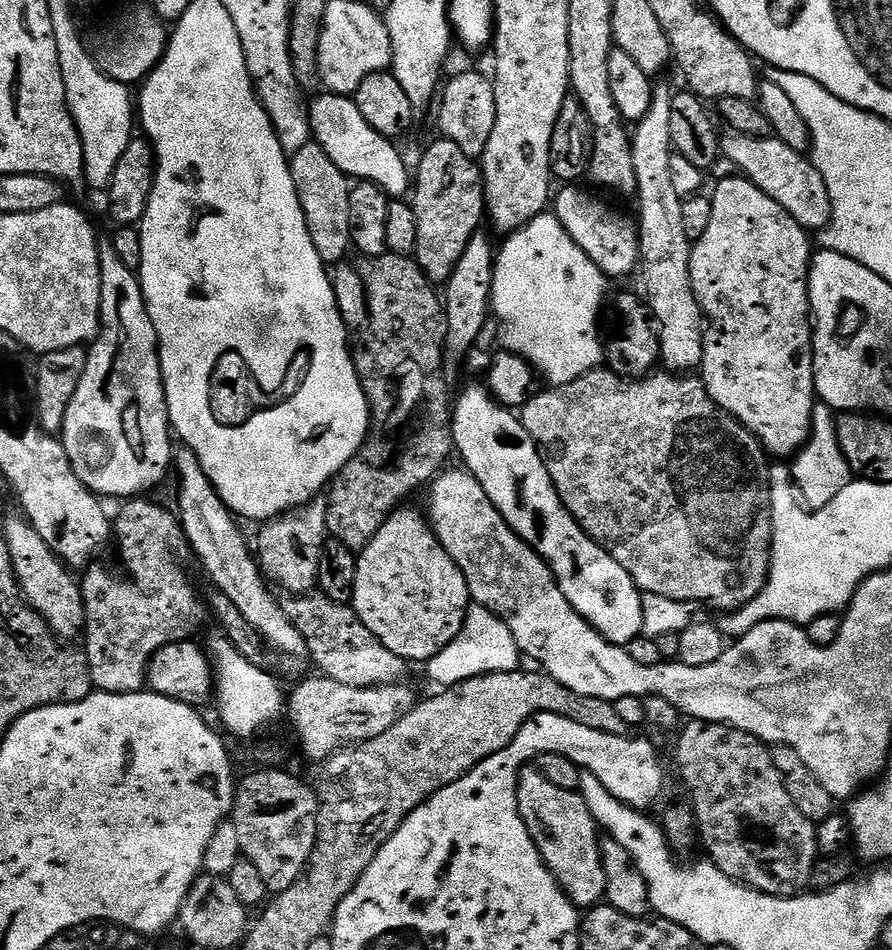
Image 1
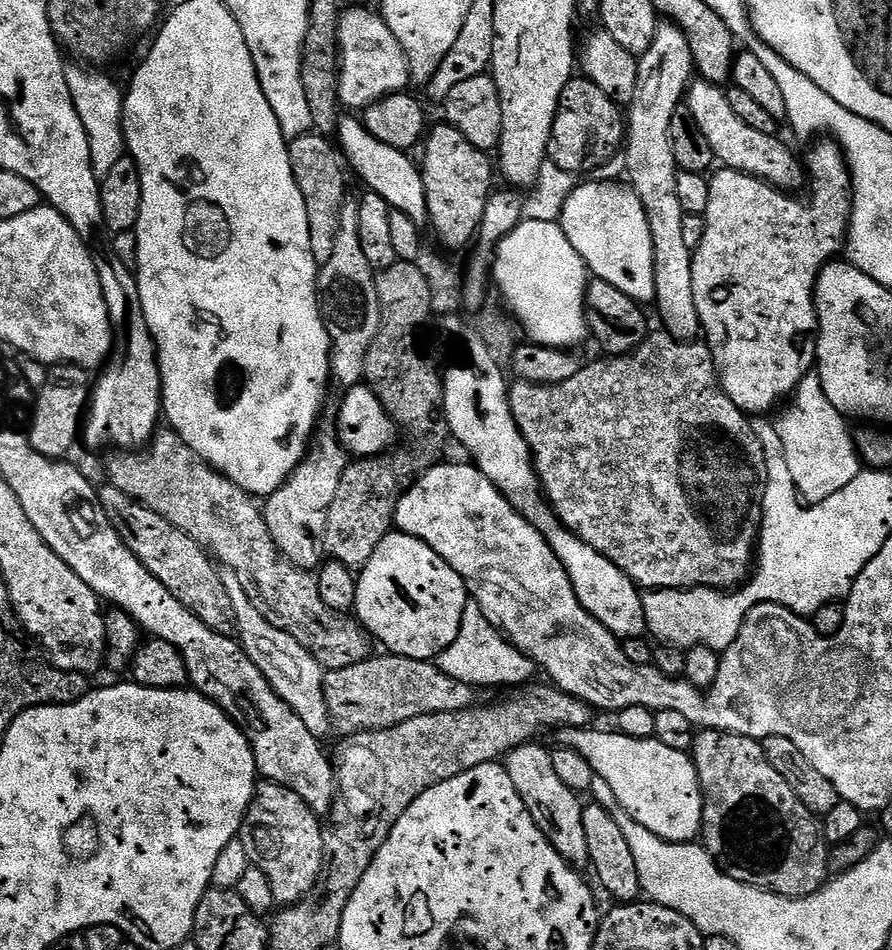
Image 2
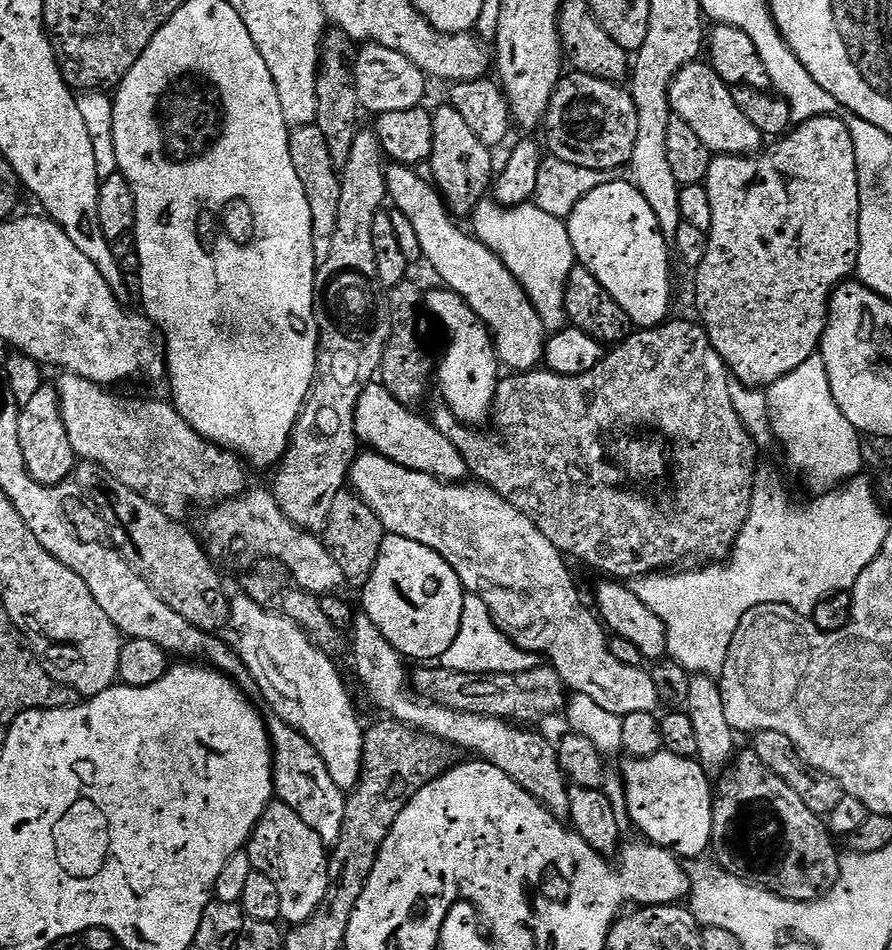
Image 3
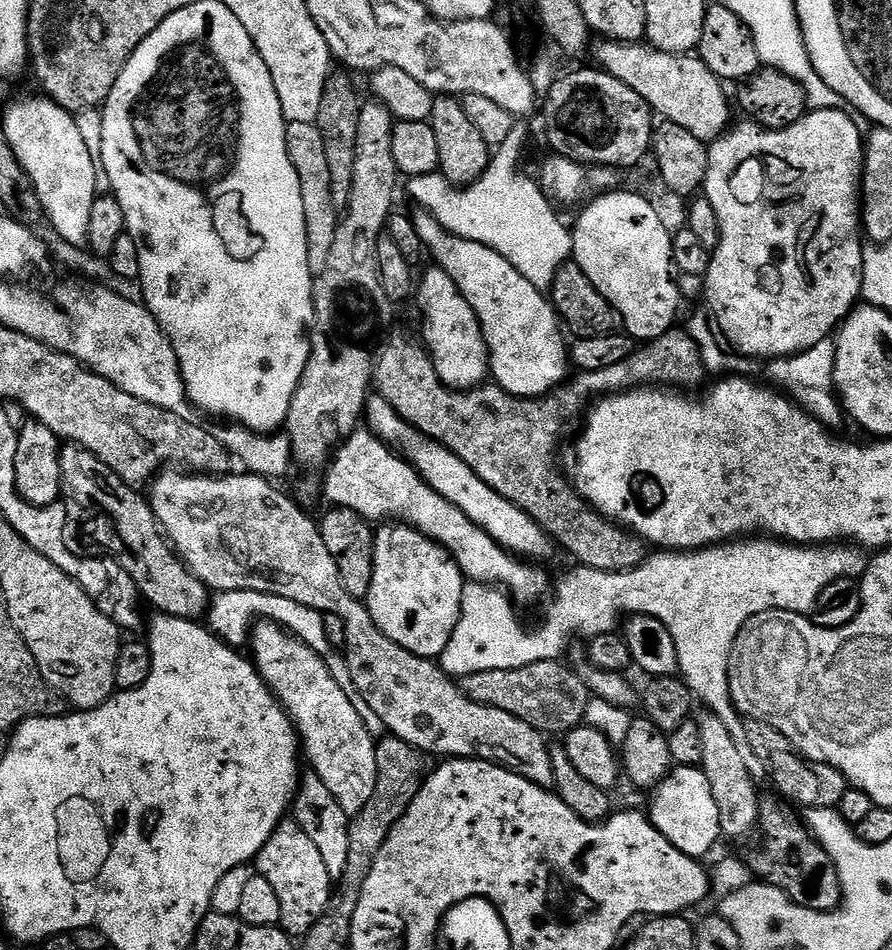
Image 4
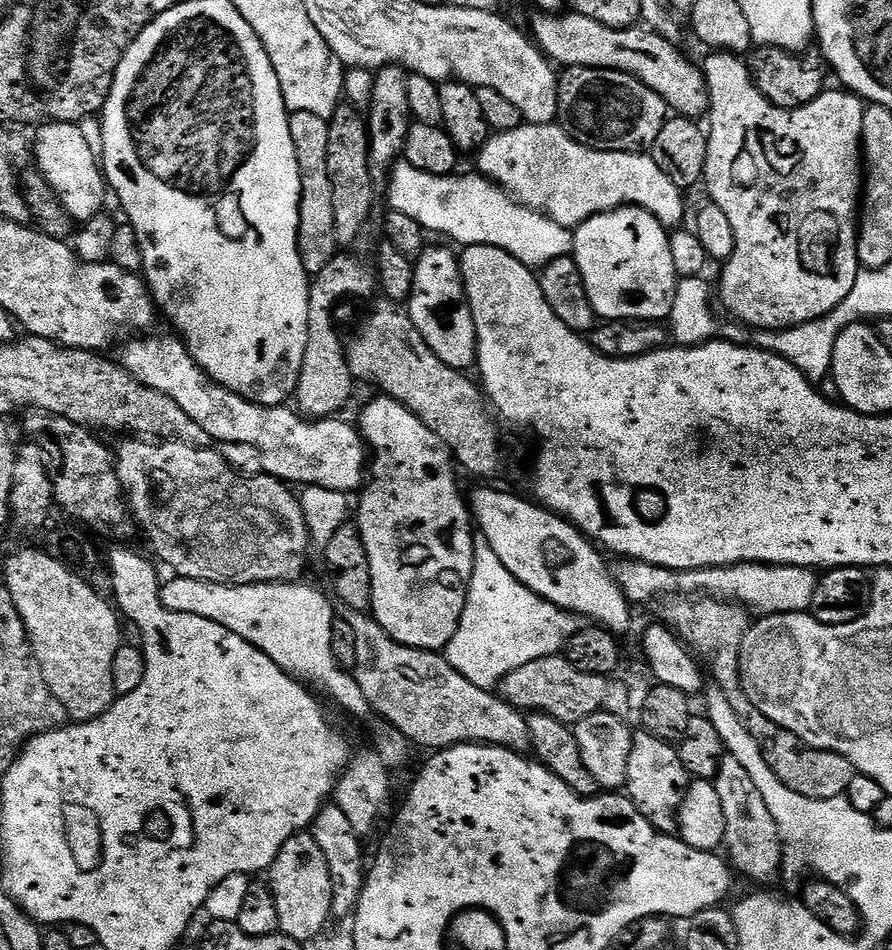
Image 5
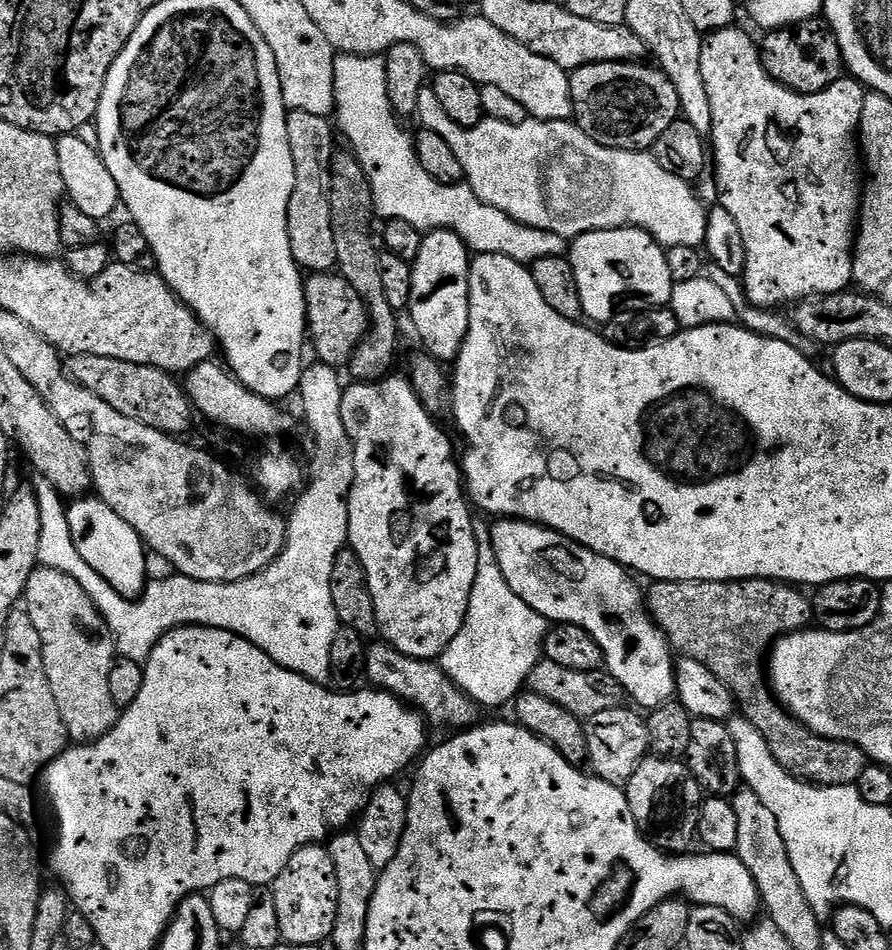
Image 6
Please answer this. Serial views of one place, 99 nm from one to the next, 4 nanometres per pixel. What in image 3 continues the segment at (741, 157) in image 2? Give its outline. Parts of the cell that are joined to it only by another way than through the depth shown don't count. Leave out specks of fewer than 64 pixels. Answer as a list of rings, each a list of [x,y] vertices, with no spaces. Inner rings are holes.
[[[696,61],[687,64],[672,80],[668,92],[675,115],[693,127],[694,134],[705,143],[714,156],[755,155],[761,151],[764,137],[755,129],[734,101],[731,87],[713,70],[709,63]]]

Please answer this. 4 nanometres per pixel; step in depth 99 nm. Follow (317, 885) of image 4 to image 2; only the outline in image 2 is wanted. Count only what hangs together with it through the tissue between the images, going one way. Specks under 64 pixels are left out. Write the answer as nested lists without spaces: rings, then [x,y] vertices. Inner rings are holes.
[[[273,780],[257,783],[256,793],[252,795],[248,812],[244,815],[244,824],[240,827],[238,838],[242,846],[246,846],[249,865],[262,870],[262,874],[270,878],[270,890],[274,890],[277,905],[298,904],[310,895],[324,867],[324,828],[321,817],[313,814],[310,806],[306,806],[306,802],[302,802],[294,790],[286,790],[286,786],[275,784]]]

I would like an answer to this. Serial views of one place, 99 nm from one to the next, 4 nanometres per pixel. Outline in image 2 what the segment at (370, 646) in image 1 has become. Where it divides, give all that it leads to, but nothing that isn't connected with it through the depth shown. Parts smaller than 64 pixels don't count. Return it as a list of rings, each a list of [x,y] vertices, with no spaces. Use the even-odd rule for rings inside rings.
[[[164,427],[151,437],[147,445],[148,452],[120,450],[117,451],[117,456],[110,457],[107,483],[122,490],[122,494],[126,494],[144,508],[154,510],[154,514],[162,514],[162,518],[166,518],[170,526],[178,526],[178,530],[194,538],[194,542],[198,542],[205,552],[215,557],[227,571],[232,572],[234,578],[238,578],[242,590],[246,590],[246,596],[260,611],[262,618],[266,618],[266,622],[270,622],[275,628],[290,633],[320,663],[321,668],[342,670],[346,666],[354,666],[369,659],[370,637],[364,631],[363,624],[351,615],[335,612],[322,602],[317,577],[307,568],[294,566],[278,550],[274,538],[270,538],[270,530],[264,521],[261,505],[254,497],[234,482],[230,482],[230,478],[205,464],[203,458],[194,450],[190,450],[190,446],[171,427]]]

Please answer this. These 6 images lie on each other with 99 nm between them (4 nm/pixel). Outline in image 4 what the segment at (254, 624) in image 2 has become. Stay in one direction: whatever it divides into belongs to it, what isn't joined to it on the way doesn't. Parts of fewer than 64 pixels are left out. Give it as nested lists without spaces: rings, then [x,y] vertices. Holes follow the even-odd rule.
[[[257,619],[250,632],[251,644],[251,655],[260,677],[291,716],[307,763],[308,760],[312,763],[309,764],[311,771],[322,778],[326,790],[338,798],[338,806],[342,806],[350,818],[357,816],[366,802],[370,802],[378,782],[377,741],[370,730],[366,730],[366,722],[362,722],[358,710],[350,706],[346,690],[342,690],[334,674],[330,674],[327,659],[302,643],[287,628],[281,628],[273,620]]]

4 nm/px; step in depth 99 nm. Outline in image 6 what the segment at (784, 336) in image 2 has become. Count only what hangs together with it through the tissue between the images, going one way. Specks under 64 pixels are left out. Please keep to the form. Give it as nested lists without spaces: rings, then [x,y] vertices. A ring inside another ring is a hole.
[[[740,26],[707,33],[703,37],[703,41],[702,82],[706,86],[706,95],[710,97],[710,114],[712,115],[710,148],[714,153],[714,168],[716,164],[716,188],[720,191],[718,204],[719,207],[730,210],[731,216],[738,222],[738,230],[742,234],[742,239],[746,241],[746,266],[742,277],[743,295],[757,308],[776,310],[780,308],[779,304],[792,306],[802,300],[845,291],[853,283],[852,253],[862,199],[862,152],[858,147],[858,133],[862,118],[862,102],[866,95],[864,85],[855,78],[842,78],[831,84],[825,92],[815,92],[803,96],[800,92],[790,90],[785,84],[779,84],[774,78],[770,78],[770,74],[762,66],[760,44],[752,41],[740,29]]]

